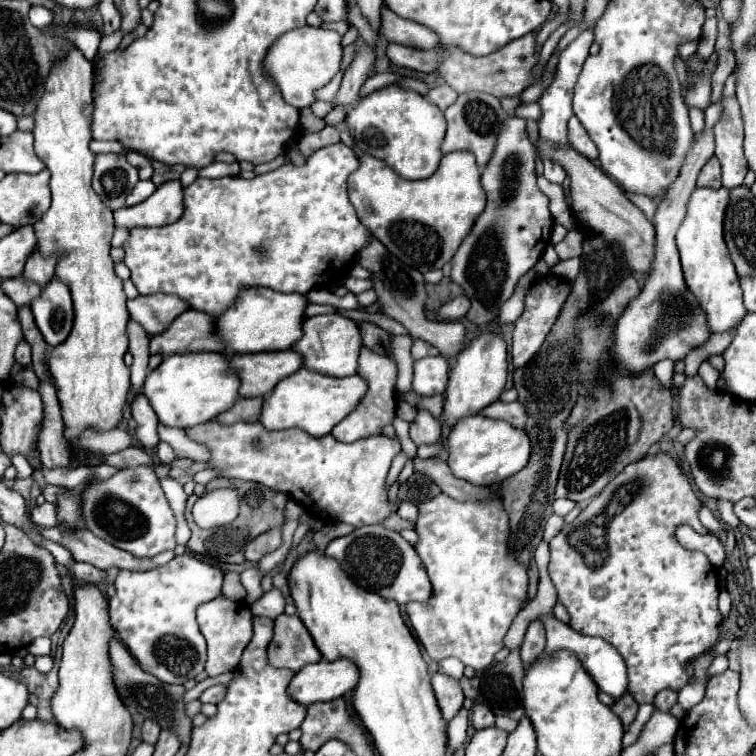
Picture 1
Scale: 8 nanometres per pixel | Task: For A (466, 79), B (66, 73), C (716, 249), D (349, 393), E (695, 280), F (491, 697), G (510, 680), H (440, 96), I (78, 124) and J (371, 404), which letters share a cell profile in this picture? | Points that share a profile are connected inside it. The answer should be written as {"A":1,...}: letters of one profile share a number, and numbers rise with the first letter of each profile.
{"A":1,"B":2,"C":3,"D":4,"E":3,"F":5,"G":5,"H":6,"I":2,"J":7}

